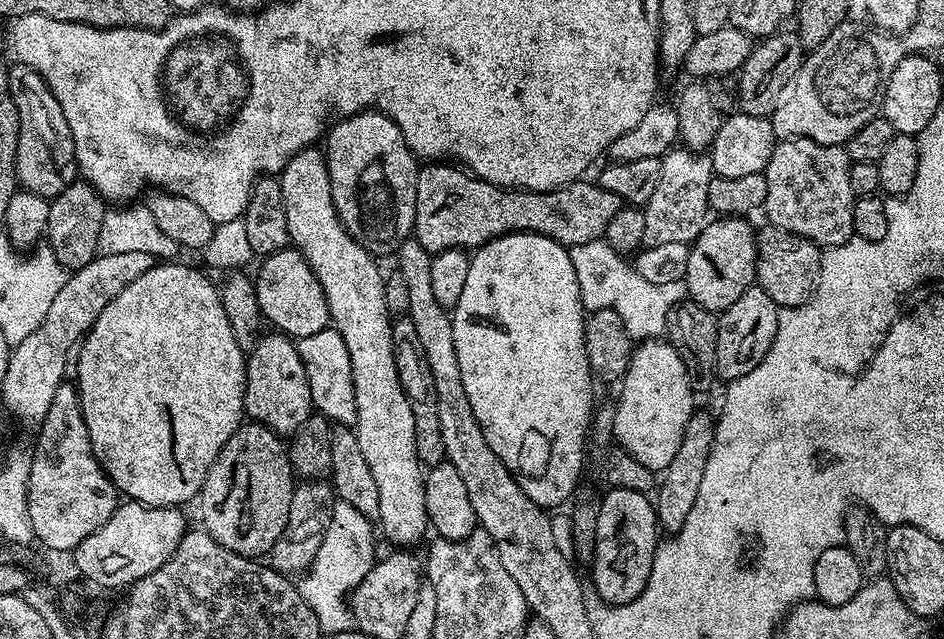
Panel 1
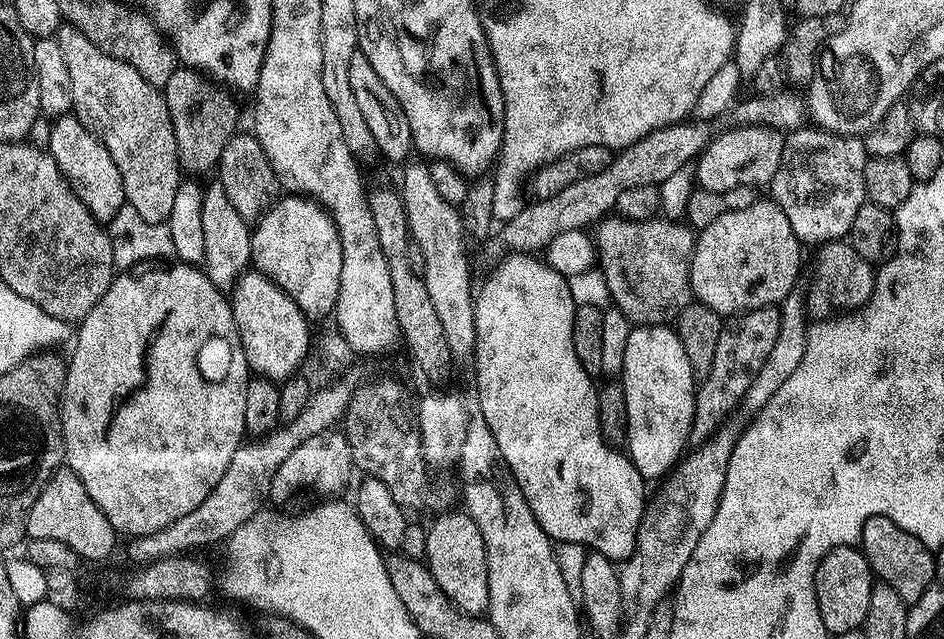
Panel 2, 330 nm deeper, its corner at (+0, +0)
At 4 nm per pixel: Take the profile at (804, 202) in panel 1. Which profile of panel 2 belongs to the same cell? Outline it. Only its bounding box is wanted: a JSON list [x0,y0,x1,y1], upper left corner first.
[770,126,870,246]

